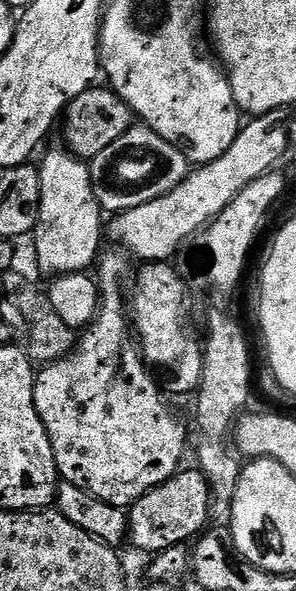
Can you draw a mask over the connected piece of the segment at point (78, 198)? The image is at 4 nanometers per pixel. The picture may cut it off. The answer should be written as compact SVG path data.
M69 150L61 151L48 153L38 168L40 214L32 233L38 264L50 278L86 272L89 264L93 265L99 259L102 236L104 240L104 211L93 190L90 165Z

